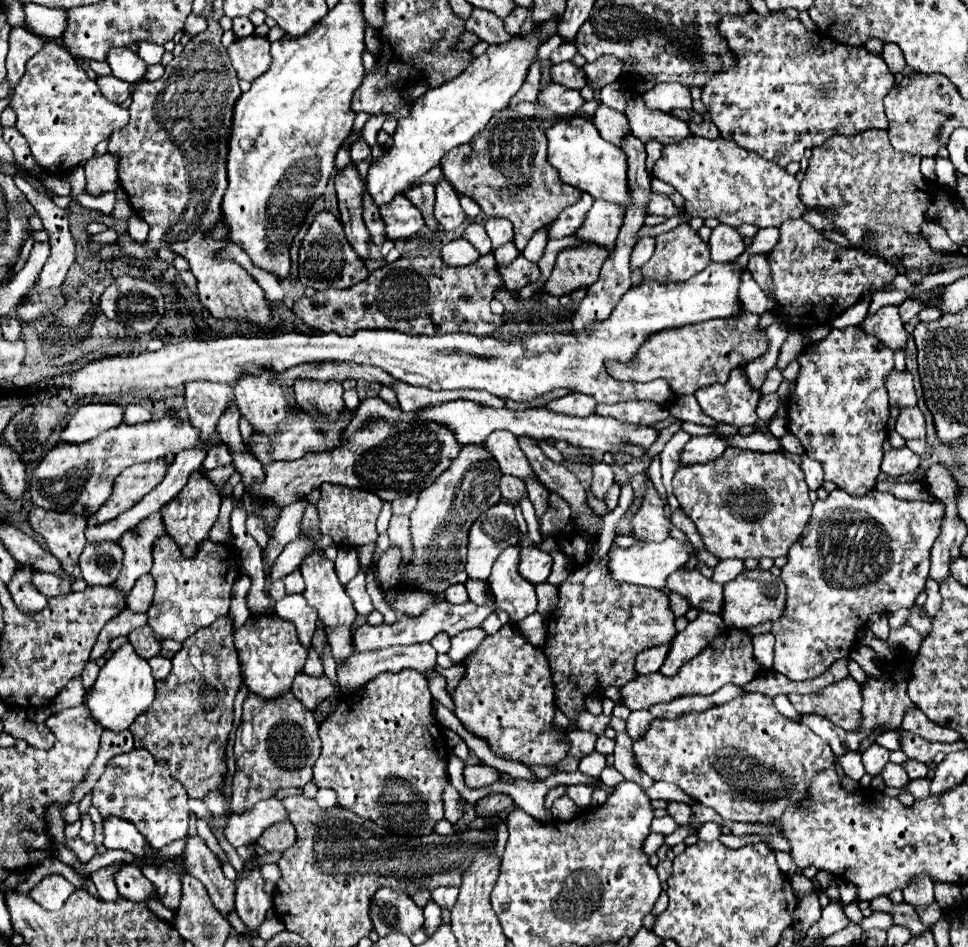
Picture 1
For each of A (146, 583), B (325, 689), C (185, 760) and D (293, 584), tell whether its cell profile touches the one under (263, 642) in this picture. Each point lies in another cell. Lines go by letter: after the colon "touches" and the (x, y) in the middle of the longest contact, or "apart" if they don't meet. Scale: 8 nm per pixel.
A: apart
B: touches (293, 679)
C: touches (238, 656)
D: apart

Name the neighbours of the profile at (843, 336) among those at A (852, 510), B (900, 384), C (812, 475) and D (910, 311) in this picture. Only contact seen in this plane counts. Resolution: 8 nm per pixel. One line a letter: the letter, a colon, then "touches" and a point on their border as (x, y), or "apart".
A: touches (855, 495)
B: touches (886, 388)
C: touches (818, 462)
D: apart

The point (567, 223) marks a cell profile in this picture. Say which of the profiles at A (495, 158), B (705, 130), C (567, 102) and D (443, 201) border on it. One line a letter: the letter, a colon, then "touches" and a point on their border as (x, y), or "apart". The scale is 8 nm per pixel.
A: touches (564, 209)
B: apart
C: apart
D: apart

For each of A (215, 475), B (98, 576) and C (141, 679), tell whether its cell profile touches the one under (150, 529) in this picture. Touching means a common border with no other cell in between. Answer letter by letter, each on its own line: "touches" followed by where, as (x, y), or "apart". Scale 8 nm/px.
A: apart
B: touches (121, 560)
C: apart

